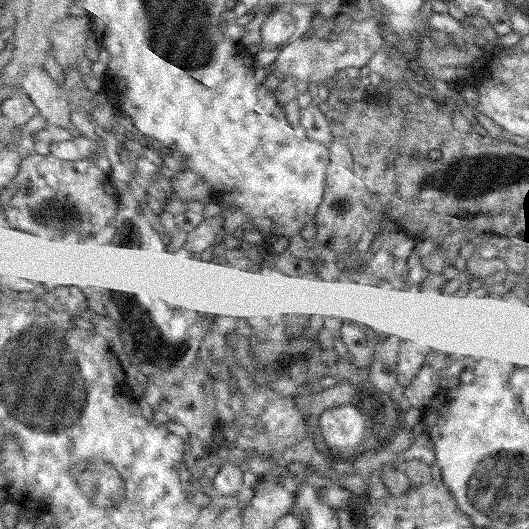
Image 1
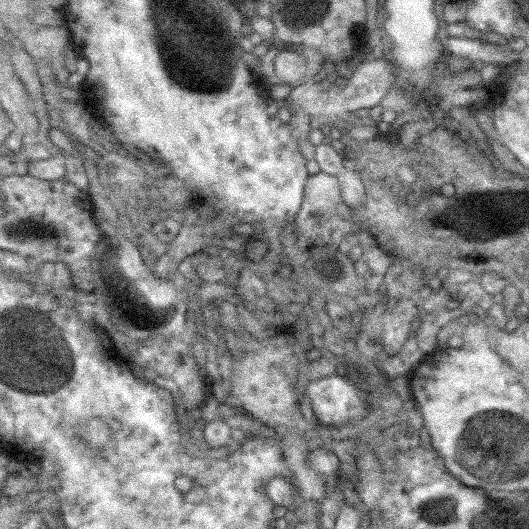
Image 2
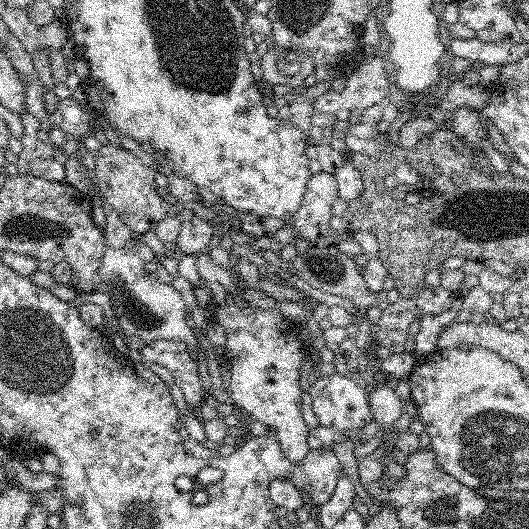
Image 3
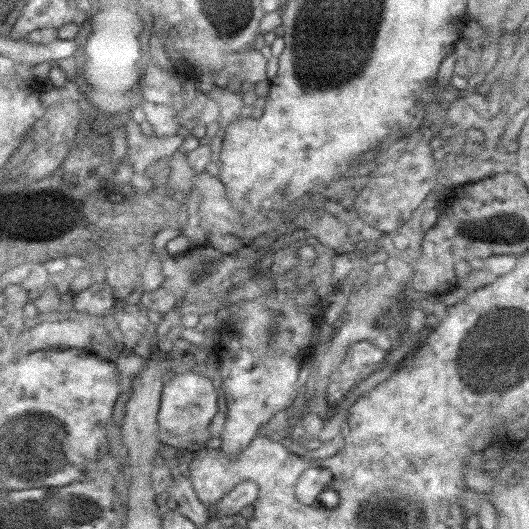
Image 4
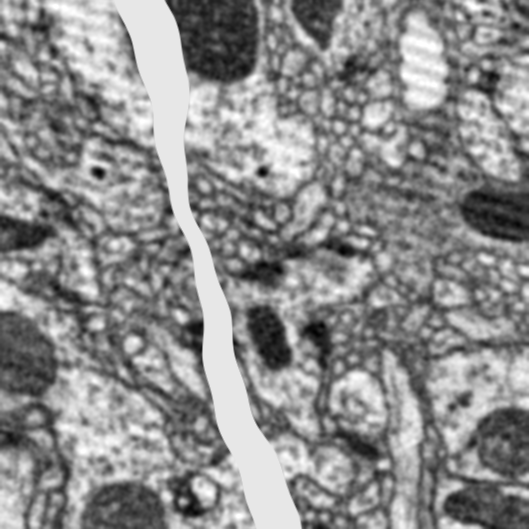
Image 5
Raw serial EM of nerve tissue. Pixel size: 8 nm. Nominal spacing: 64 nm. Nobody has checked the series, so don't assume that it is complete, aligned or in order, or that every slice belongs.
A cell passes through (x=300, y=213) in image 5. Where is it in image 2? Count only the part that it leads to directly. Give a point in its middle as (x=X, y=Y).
(x=318, y=231)

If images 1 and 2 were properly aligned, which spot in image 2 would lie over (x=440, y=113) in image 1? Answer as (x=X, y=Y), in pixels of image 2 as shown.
(x=454, y=143)

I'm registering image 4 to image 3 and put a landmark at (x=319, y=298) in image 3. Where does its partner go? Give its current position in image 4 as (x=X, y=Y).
(x=209, y=298)

